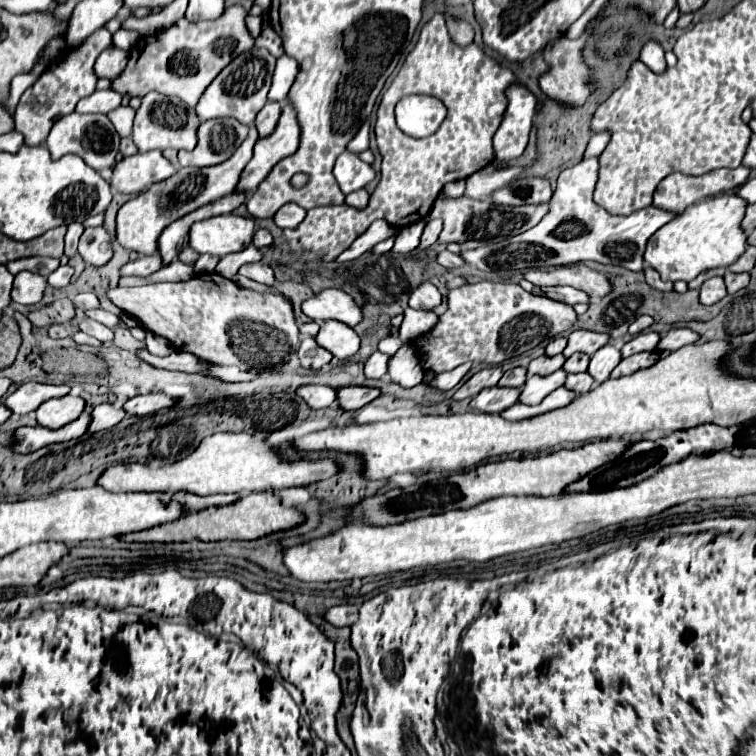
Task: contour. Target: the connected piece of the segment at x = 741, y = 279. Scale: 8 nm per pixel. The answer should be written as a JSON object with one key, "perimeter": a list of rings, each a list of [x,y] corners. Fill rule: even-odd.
{"perimeter":[[[725,271],[725,283],[727,283],[727,289],[729,293],[737,293],[739,289],[747,287],[749,285],[749,273],[733,273],[733,271]]]}

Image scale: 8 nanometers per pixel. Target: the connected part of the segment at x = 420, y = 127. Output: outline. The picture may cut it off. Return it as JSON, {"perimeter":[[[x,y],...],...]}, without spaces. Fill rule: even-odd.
{"perimeter":[[[431,95],[404,97],[395,107],[399,129],[413,137],[427,137],[439,129],[447,115],[447,107],[441,99]]]}

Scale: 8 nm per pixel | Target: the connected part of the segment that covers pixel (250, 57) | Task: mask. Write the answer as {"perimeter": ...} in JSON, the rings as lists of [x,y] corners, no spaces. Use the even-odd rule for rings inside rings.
{"perimeter":[[[251,49],[235,57],[205,89],[197,103],[197,115],[207,121],[211,117],[235,117],[245,125],[251,125],[257,113],[263,109],[267,101],[267,93],[271,87],[271,77],[275,69],[275,57],[267,49]]]}

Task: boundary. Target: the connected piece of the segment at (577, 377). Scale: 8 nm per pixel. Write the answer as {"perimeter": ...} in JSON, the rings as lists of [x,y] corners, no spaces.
{"perimeter":[[[573,373],[573,375],[567,377],[565,387],[571,389],[571,391],[575,391],[577,395],[581,395],[581,393],[587,393],[593,387],[593,383],[595,383],[595,379],[589,377],[587,373]]]}

